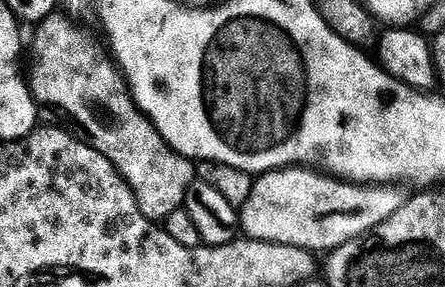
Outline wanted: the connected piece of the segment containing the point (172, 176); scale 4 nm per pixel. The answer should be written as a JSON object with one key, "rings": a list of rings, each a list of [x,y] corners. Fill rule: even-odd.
{"rings":[[[49,17],[37,26],[39,29],[34,37],[34,66],[28,69],[28,84],[34,100],[41,105],[45,116],[47,113],[48,116],[55,117],[58,120],[55,122],[60,123],[66,132],[78,137],[85,145],[91,145],[114,164],[148,220],[165,223],[177,209],[184,206],[185,193],[196,180],[195,162],[189,157],[182,157],[163,139],[158,128],[138,108],[138,104],[130,96],[126,78],[113,64],[108,65],[64,18]]]}

